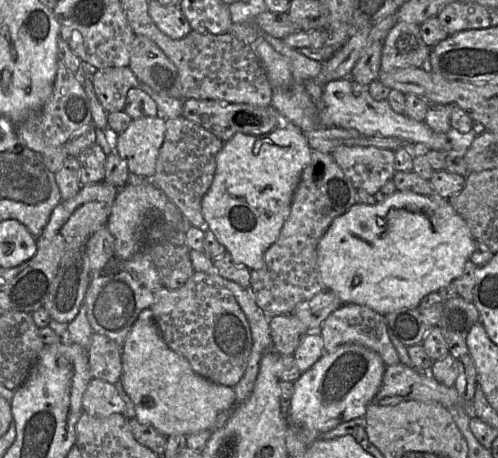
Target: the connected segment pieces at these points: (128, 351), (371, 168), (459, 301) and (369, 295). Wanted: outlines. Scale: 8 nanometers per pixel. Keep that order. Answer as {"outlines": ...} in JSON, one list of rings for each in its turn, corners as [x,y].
{"outlines":[[[[152,308],[140,312],[122,348],[122,378],[124,389],[132,398],[136,417],[143,424],[154,426],[166,437],[173,434],[190,435],[204,430],[214,430],[218,415],[235,406],[236,394],[232,387],[217,384],[197,374],[188,360],[172,350],[163,339],[155,322]]],[[[341,145],[331,152],[332,157],[356,189],[375,194],[395,174],[395,151],[376,146]]],[[[458,295],[442,303],[438,326],[449,354],[459,360],[468,353],[466,338],[471,327],[479,322],[479,312],[472,301],[466,301]]],[[[396,190],[391,196],[382,202],[366,205],[356,202],[345,213],[336,217],[330,224],[317,246],[317,265],[320,278],[325,290],[333,291],[343,304],[355,303],[368,306],[377,313],[385,315],[394,310],[414,308],[419,305],[421,299],[429,293],[438,292],[439,289],[452,283],[464,270],[465,264],[475,250],[476,241],[463,218],[449,204],[448,199],[439,195],[424,196],[411,191]]]]}

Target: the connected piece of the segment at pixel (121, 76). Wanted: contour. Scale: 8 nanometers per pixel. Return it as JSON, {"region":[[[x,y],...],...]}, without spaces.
{"region":[[[129,66],[102,68],[94,74],[95,92],[107,112],[124,110],[129,90],[140,85]]]}

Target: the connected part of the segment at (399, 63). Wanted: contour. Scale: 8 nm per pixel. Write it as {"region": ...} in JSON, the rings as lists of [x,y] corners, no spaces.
{"region":[[[397,22],[388,32],[382,49],[380,70],[422,67],[427,64],[429,46],[420,34],[420,25]]]}

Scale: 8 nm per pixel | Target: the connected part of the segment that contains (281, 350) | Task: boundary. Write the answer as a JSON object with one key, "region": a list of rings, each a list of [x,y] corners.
{"region":[[[279,314],[270,318],[273,350],[280,356],[292,356],[307,333],[304,323],[293,314]]]}

